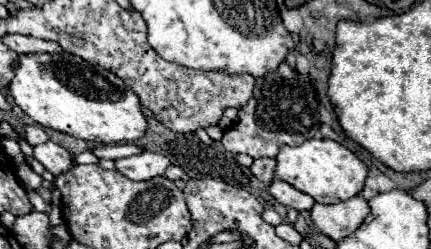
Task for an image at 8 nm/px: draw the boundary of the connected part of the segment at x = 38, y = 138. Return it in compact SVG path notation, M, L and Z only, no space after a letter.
M36 124L24 126L24 138L28 140L30 146L36 146L36 144L44 144L44 142L48 142L48 134L44 132L44 128L40 128L40 126L36 126Z

